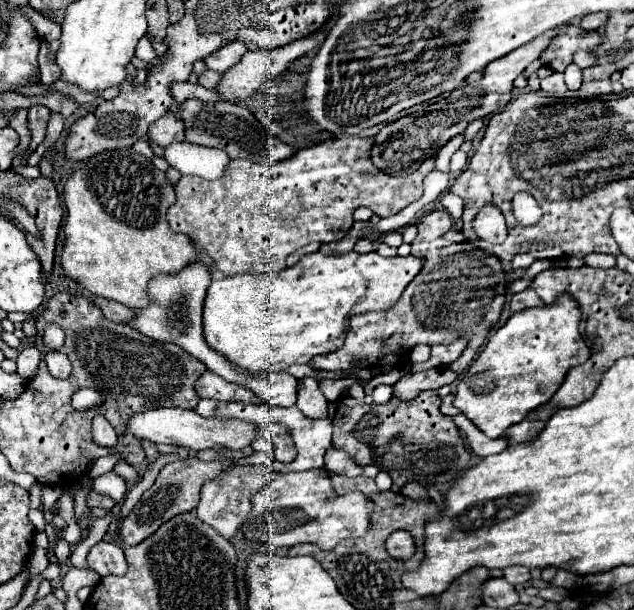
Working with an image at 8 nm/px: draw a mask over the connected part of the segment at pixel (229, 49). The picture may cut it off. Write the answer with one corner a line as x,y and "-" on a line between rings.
233,41
233,43
221,47
219,51
215,51
213,55
209,55
205,59
205,63
209,69
223,73
223,71
231,69
245,55
245,51
247,51
247,47
241,41

